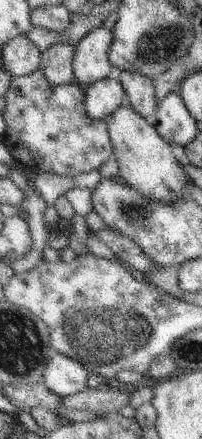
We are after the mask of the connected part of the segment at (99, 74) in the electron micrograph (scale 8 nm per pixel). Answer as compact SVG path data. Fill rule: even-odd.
M104 26L86 34L78 46L72 60L74 81L84 89L107 78L112 70L108 62L108 52L114 41L113 30Z

